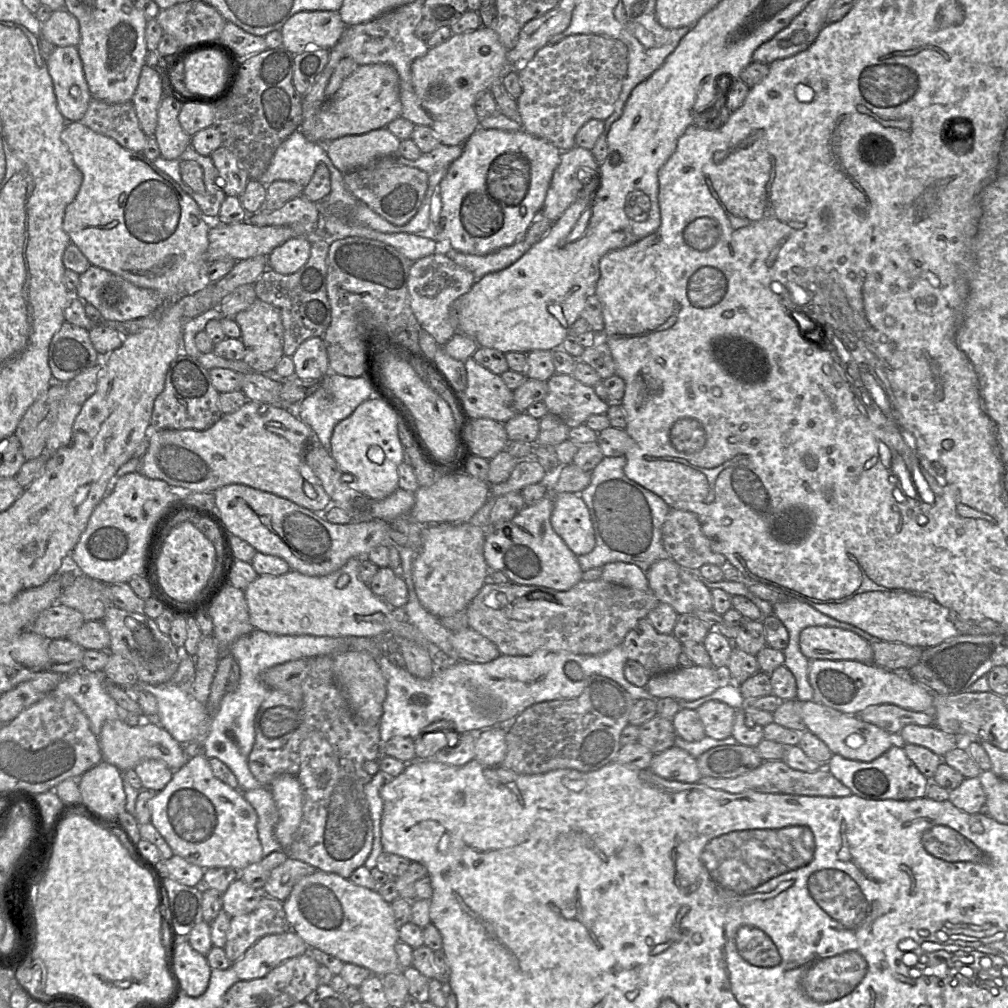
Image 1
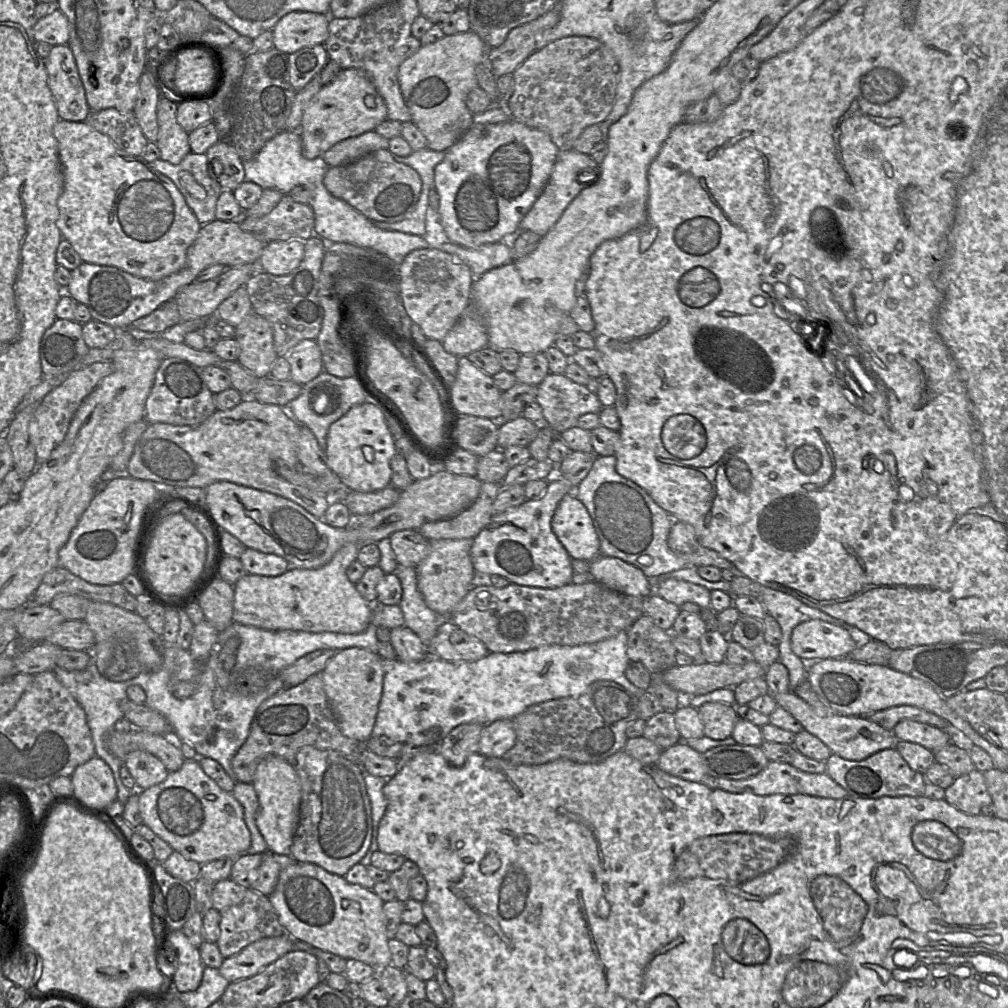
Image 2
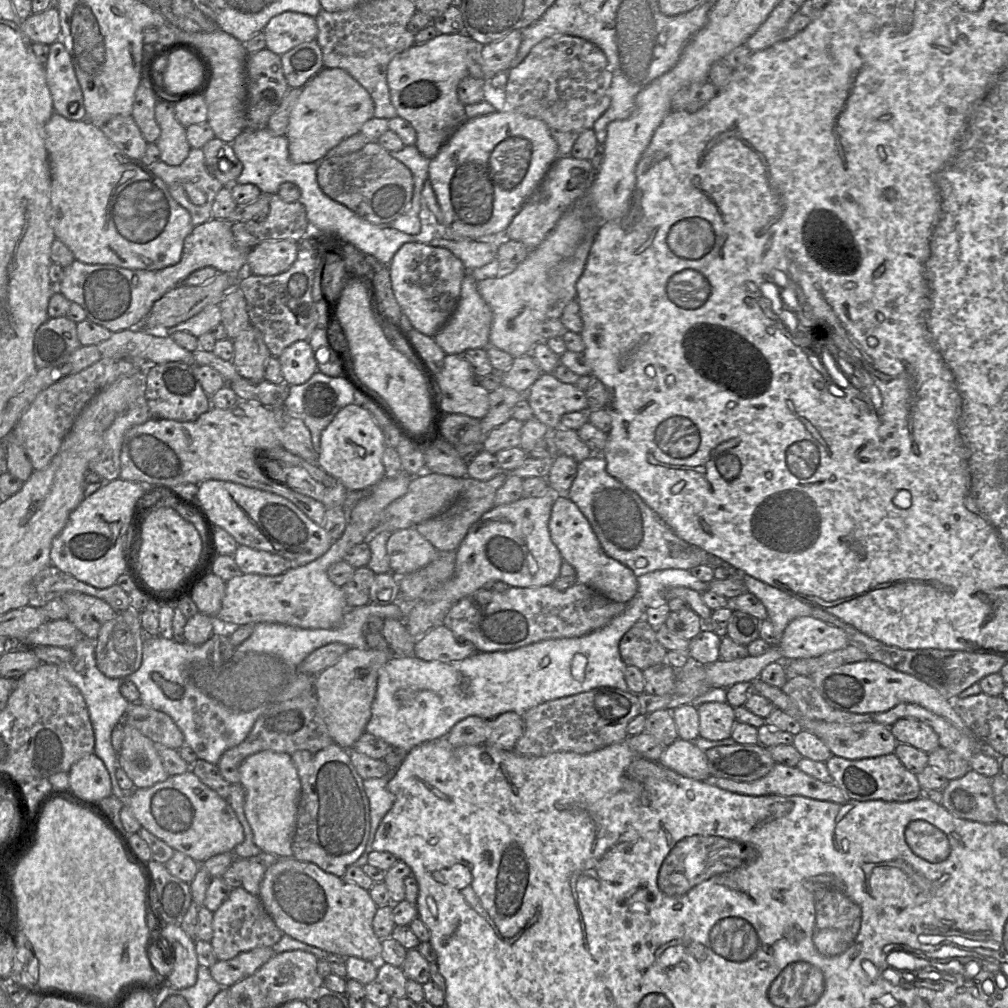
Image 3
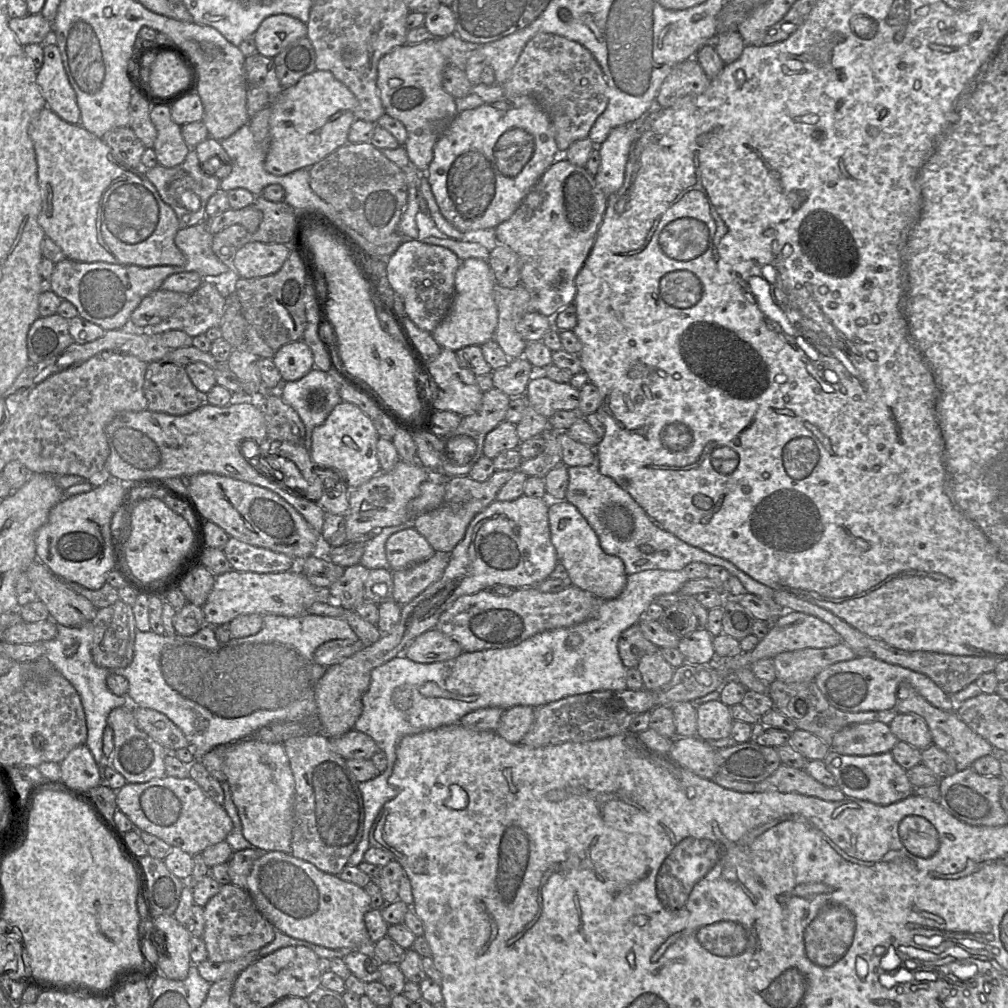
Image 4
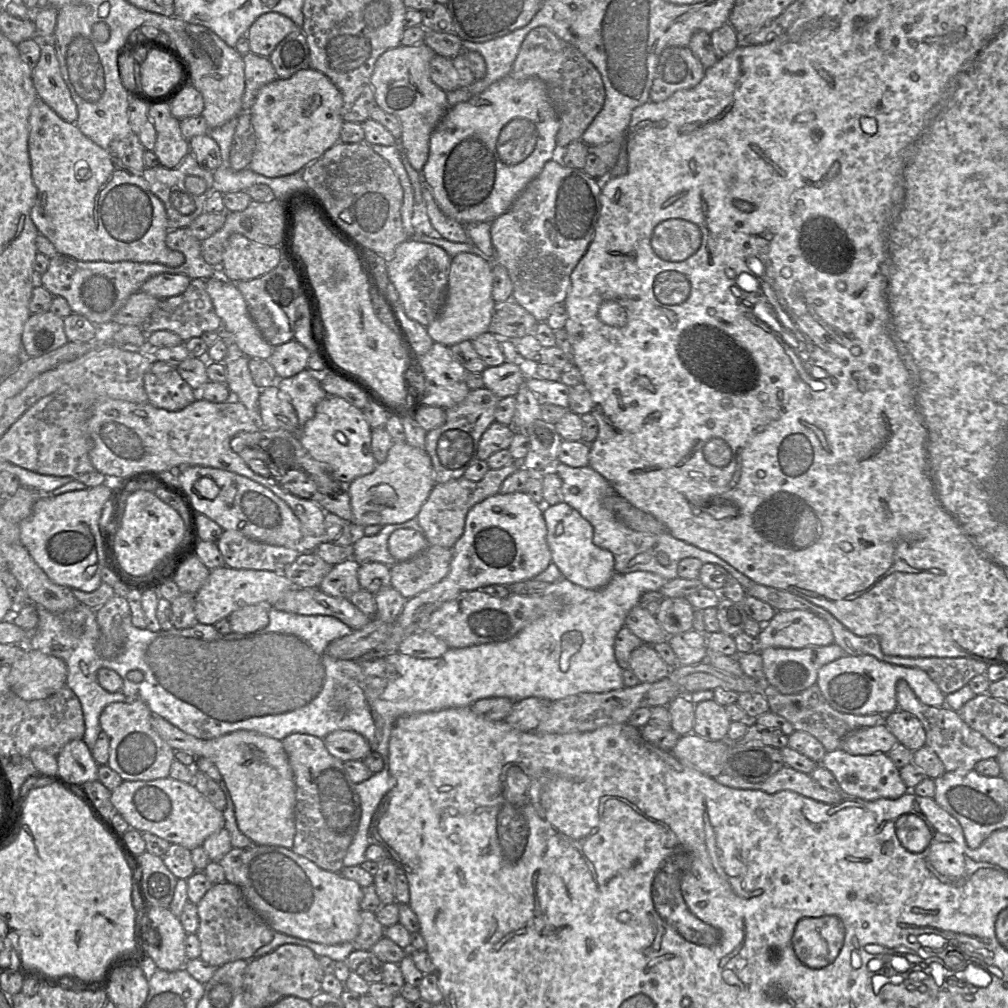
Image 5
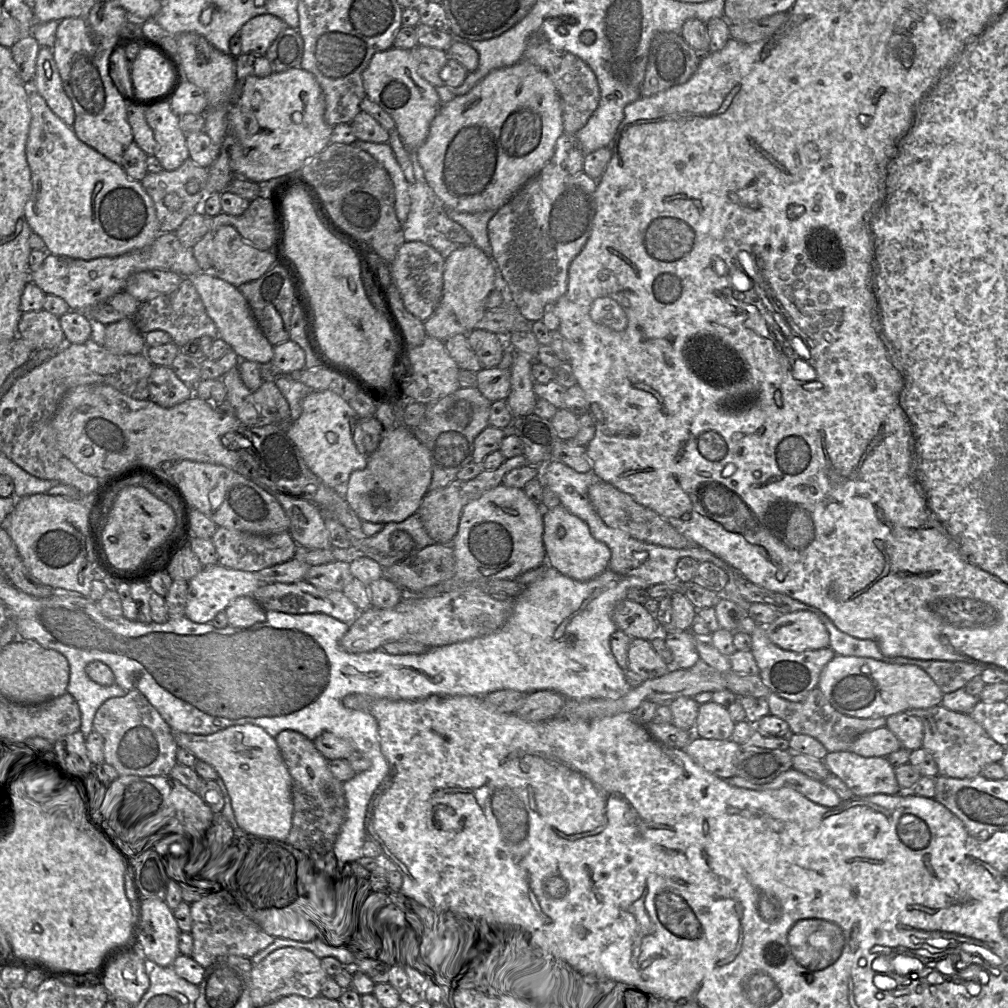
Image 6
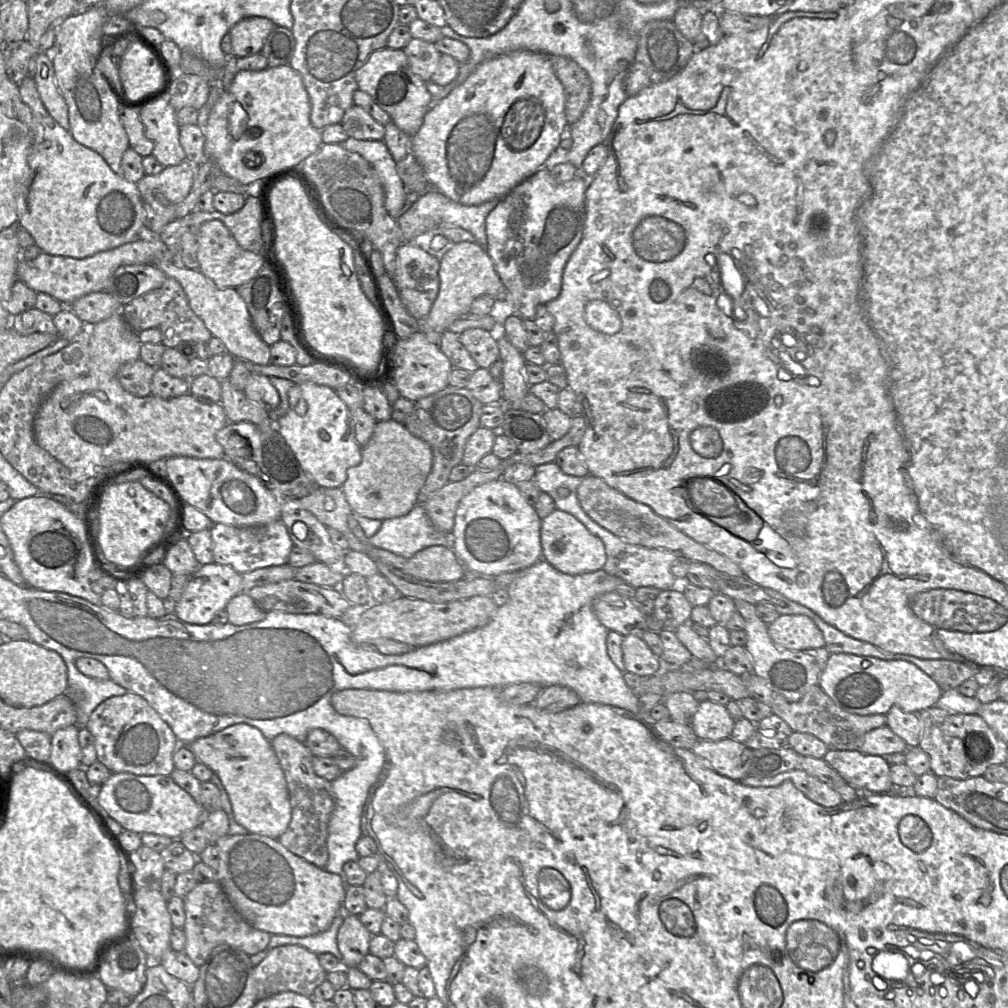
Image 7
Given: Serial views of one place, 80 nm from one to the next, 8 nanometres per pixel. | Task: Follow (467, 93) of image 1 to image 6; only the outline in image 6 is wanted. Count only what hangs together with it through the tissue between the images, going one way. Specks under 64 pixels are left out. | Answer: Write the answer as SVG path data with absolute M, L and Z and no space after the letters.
M392 47L373 55L362 74L367 97L377 103L394 120L404 145L417 152L426 140L431 122L442 106L436 87L418 73L418 61L411 50Z

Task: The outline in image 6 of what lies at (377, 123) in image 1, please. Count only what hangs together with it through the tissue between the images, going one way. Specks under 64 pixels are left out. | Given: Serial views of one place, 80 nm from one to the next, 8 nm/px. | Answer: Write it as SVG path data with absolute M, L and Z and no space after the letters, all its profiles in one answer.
M291 68L284 72L273 72L267 77L248 76L245 80L239 100L235 105L230 107L230 112L228 113L228 134L232 134L235 138L235 143L230 147L230 167L236 177L242 177L255 183L261 183L263 181L299 172L305 163L322 152L331 143L333 127L325 121L324 112L325 99L322 89L315 76L302 68Z

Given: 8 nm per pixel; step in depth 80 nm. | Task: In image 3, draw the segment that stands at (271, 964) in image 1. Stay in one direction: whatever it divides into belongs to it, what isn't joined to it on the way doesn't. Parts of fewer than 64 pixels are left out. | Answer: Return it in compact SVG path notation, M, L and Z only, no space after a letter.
M257 947L242 952L230 960L218 960L209 967L213 979L223 988L229 988L242 979L254 974L273 955L272 947Z

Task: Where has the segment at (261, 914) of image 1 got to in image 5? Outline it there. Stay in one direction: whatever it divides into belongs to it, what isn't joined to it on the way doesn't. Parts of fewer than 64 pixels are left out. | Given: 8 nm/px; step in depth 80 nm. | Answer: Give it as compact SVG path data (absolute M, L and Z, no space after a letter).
M228 881L214 884L197 904L199 927L196 932L201 945L200 959L220 967L236 960L249 961L262 946L271 942L274 931L248 904L240 886Z

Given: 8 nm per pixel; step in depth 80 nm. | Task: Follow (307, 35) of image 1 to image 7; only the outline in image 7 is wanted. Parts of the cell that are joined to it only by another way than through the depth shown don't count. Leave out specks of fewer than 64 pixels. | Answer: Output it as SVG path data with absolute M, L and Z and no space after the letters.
M247 17L235 24L229 31L235 57L248 57L261 53L266 38L277 26L268 18Z

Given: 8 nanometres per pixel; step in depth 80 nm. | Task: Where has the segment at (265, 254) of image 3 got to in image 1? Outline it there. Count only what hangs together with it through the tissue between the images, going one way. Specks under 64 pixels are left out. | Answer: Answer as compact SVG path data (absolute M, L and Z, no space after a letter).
M305 236L287 240L268 255L268 268L283 275L294 274L308 261L311 244Z

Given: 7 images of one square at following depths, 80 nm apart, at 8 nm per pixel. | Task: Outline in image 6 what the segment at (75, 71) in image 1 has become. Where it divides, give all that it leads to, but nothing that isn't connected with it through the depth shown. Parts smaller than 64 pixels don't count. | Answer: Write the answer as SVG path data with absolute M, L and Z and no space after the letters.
M40 47L36 59L36 74L32 83L25 83L36 90L49 108L69 127L75 120L70 98L64 91L61 77L53 58L52 48Z

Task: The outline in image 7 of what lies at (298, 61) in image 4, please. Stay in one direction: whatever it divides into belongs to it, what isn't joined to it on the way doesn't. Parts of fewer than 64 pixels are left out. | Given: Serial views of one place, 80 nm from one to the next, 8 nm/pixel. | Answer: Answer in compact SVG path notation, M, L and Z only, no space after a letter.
M275 26L265 40L261 53L267 58L269 67L289 65L295 51L295 38L291 30Z

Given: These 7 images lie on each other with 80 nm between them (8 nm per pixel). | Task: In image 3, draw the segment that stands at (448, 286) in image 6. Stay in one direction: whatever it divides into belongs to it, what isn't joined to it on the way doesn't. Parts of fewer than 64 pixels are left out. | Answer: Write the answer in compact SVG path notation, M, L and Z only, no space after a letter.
M468 272L463 278L457 308L448 322L433 337L446 354L462 355L465 351L490 345L492 311L478 291L478 277Z

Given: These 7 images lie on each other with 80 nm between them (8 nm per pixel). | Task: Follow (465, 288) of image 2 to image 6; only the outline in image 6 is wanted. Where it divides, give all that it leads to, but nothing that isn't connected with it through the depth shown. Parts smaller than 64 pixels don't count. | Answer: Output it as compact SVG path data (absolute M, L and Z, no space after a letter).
M404 242L390 264L393 284L398 288L405 308L422 322L434 313L442 298L444 264L445 258L422 242Z

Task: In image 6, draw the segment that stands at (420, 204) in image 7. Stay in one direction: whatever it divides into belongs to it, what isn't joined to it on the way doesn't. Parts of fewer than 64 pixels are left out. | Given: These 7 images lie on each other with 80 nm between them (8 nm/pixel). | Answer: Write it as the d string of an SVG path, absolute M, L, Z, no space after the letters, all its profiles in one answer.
M445 208L446 215L460 224L472 237L473 244L480 248L488 257L492 256L492 246L488 237L488 222L497 211L487 210L476 213L459 212Z

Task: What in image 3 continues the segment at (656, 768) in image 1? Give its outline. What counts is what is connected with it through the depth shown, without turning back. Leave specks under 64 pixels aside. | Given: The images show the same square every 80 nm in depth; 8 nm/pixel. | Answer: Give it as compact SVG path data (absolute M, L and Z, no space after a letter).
M678 738L665 748L658 762L678 774L704 781L711 776L705 752L693 741Z

